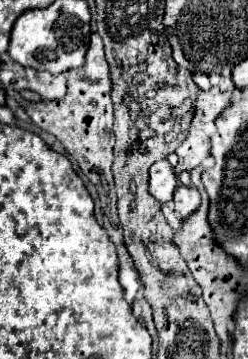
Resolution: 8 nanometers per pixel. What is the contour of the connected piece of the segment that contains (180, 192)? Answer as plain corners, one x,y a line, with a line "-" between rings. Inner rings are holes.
178,184
176,194
174,194
174,206
176,206
176,212
182,218
186,218
188,214
192,214
200,206
200,192
194,186

